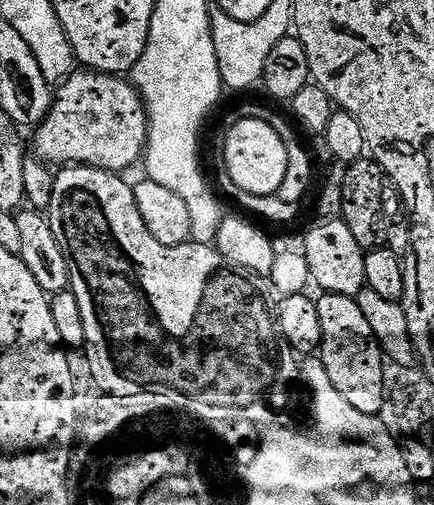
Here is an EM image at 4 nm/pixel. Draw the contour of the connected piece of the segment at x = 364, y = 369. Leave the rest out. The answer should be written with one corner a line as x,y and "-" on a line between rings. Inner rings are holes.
346,292
323,293
320,298
315,301
315,305
322,335
321,360
329,383
333,383
333,387
341,391
345,403
351,403
353,407
357,407
357,411
379,415
384,402
382,387
384,354
369,321
365,319
356,298

